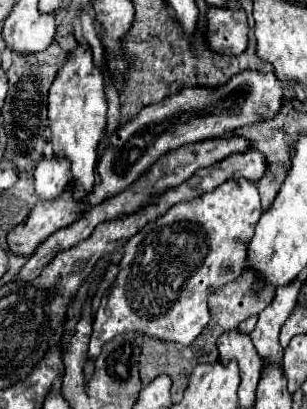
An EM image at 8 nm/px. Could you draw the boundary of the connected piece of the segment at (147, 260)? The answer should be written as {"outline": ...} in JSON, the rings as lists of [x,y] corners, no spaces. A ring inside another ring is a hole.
{"outline":[[[229,178],[225,184],[217,186],[213,192],[207,192],[199,196],[197,200],[177,204],[169,208],[169,212],[155,222],[149,222],[141,232],[137,232],[127,244],[125,254],[119,262],[119,274],[113,282],[113,288],[109,288],[99,304],[99,310],[95,314],[93,322],[93,334],[89,344],[89,360],[85,364],[85,384],[89,384],[89,378],[93,376],[93,360],[101,352],[101,348],[113,340],[119,334],[145,334],[159,340],[171,340],[179,342],[183,346],[189,346],[209,324],[209,306],[207,298],[227,282],[233,282],[245,268],[245,256],[249,242],[253,238],[253,230],[257,222],[261,220],[261,200],[259,190],[251,180],[245,178]]]}

